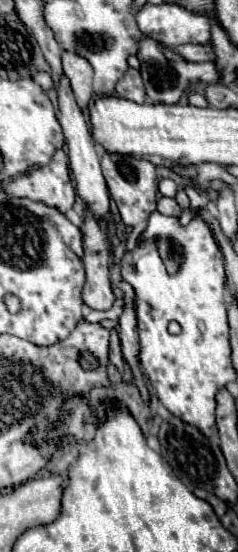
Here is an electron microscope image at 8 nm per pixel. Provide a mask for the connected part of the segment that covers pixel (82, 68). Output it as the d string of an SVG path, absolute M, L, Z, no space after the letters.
M63 52L63 72L67 74L67 78L71 82L71 88L75 92L75 100L79 102L81 108L87 108L87 104L93 100L91 64L75 52Z

